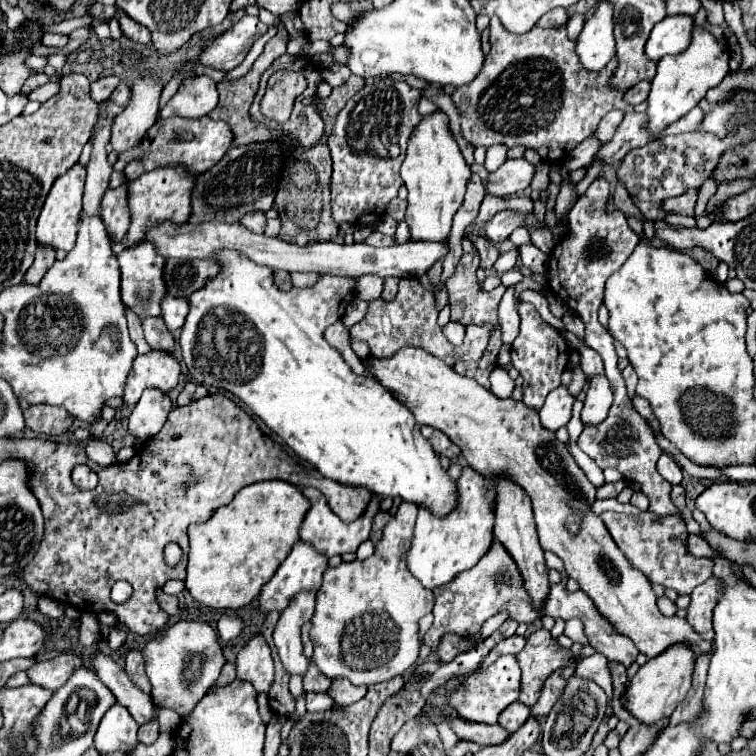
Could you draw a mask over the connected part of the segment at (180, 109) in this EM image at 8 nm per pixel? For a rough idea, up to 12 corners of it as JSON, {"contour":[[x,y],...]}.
{"contour":[[186,79],[160,117],[200,119],[218,105],[216,81]]}

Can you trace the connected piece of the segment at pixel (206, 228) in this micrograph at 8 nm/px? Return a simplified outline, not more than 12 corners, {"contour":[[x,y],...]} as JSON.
{"contour":[[160,223],[146,241],[174,259],[238,249],[270,269],[422,277],[448,245],[298,247],[242,223]]}

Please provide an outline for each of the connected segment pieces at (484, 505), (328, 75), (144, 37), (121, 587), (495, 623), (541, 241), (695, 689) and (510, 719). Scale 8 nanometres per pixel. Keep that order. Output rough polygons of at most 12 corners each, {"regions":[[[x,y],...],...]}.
{"regions":[[[472,467],[460,503],[418,511],[408,571],[426,589],[474,567],[492,543],[494,491]],[[332,63],[320,71],[330,87],[342,85],[350,77],[350,69]],[[118,11],[122,33],[134,43],[150,43],[150,31]],[[118,581],[110,594],[115,601],[123,602],[133,593],[128,582]],[[508,611],[490,617],[480,633],[488,637],[508,619]],[[527,227],[532,244],[546,255],[554,248],[550,229]],[[708,655],[696,661],[692,687],[676,707],[670,725],[690,723],[704,715],[702,695]],[[512,703],[498,723],[510,733],[518,731],[530,717],[530,707]]]}

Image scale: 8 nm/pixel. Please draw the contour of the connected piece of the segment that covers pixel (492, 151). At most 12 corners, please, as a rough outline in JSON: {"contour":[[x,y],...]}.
{"contour":[[488,147],[484,167],[496,171],[506,161],[508,147]]}

